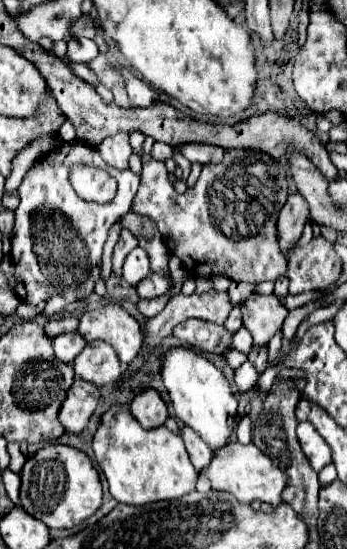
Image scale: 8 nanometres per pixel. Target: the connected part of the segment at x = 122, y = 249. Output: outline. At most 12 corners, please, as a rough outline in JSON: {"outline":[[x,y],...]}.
{"outline":[[121,231],[113,251],[113,273],[121,273],[125,257],[137,247],[137,237]]}

